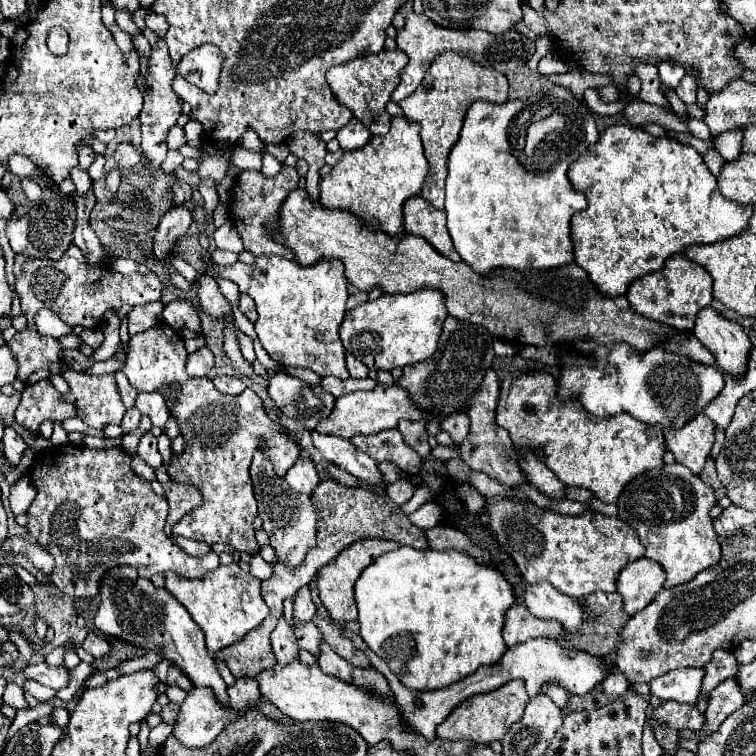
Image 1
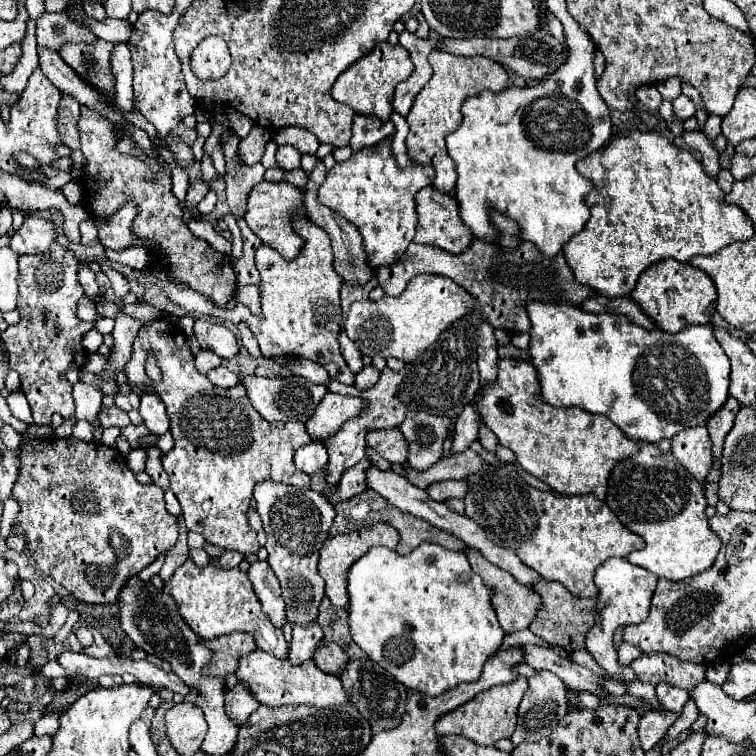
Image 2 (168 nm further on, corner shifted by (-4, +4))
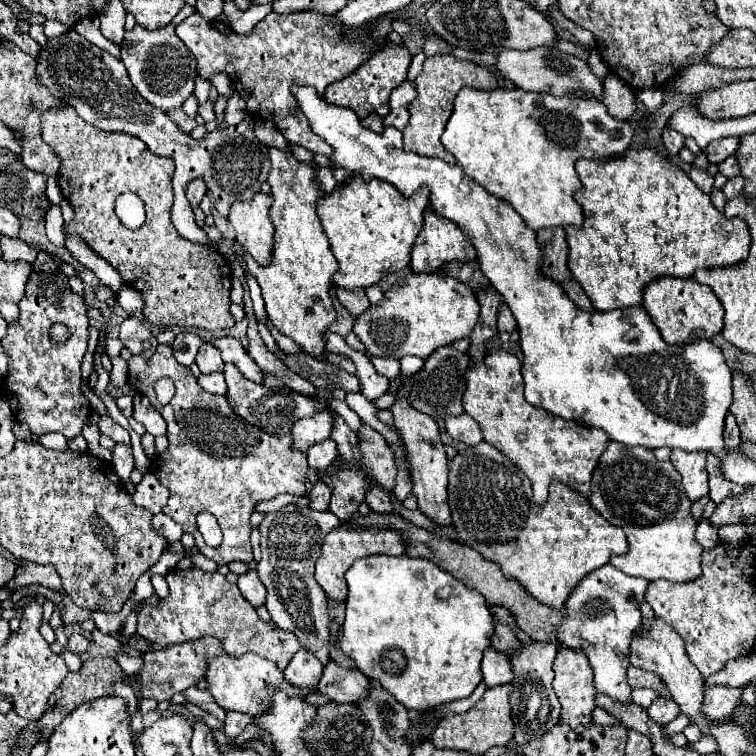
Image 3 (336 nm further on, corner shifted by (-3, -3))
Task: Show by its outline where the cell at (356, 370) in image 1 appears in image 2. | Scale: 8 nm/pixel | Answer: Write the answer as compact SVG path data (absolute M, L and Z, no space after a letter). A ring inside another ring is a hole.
M344 330L340 332L338 342L340 342L340 350L342 350L342 356L344 356L344 360L346 360L348 368L350 368L354 374L356 374L358 370L362 370L362 368L364 368L362 354L360 354L360 350L354 346L354 342L346 336L346 332L344 332Z

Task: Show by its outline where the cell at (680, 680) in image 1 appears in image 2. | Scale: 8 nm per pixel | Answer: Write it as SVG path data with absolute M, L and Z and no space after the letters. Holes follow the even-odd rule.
M666 682L656 686L656 696L658 696L660 704L666 710L672 710L672 712L680 712L684 708L684 704L688 702L688 698L690 698L690 694L686 690L678 690L674 686L668 686Z

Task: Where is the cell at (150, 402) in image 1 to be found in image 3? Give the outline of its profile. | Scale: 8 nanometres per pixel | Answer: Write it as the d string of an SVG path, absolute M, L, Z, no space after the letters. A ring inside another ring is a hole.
M135 393L135 397L133 397L133 419L137 419L147 429L147 433L151 433L155 437L165 435L165 431L167 431L165 419L149 403L149 399L141 393Z

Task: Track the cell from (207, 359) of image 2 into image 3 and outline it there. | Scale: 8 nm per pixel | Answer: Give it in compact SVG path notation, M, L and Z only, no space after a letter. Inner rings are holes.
M203 341L203 345L199 347L195 363L199 365L201 373L223 371L223 359L221 359L221 353L219 353L219 351L209 343L209 341Z

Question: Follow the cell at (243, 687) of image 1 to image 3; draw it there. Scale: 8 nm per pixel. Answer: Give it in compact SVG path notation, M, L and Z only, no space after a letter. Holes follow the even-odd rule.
M227 711L227 721L225 721L225 735L235 739L247 725L251 723L251 717L245 713L237 711Z

